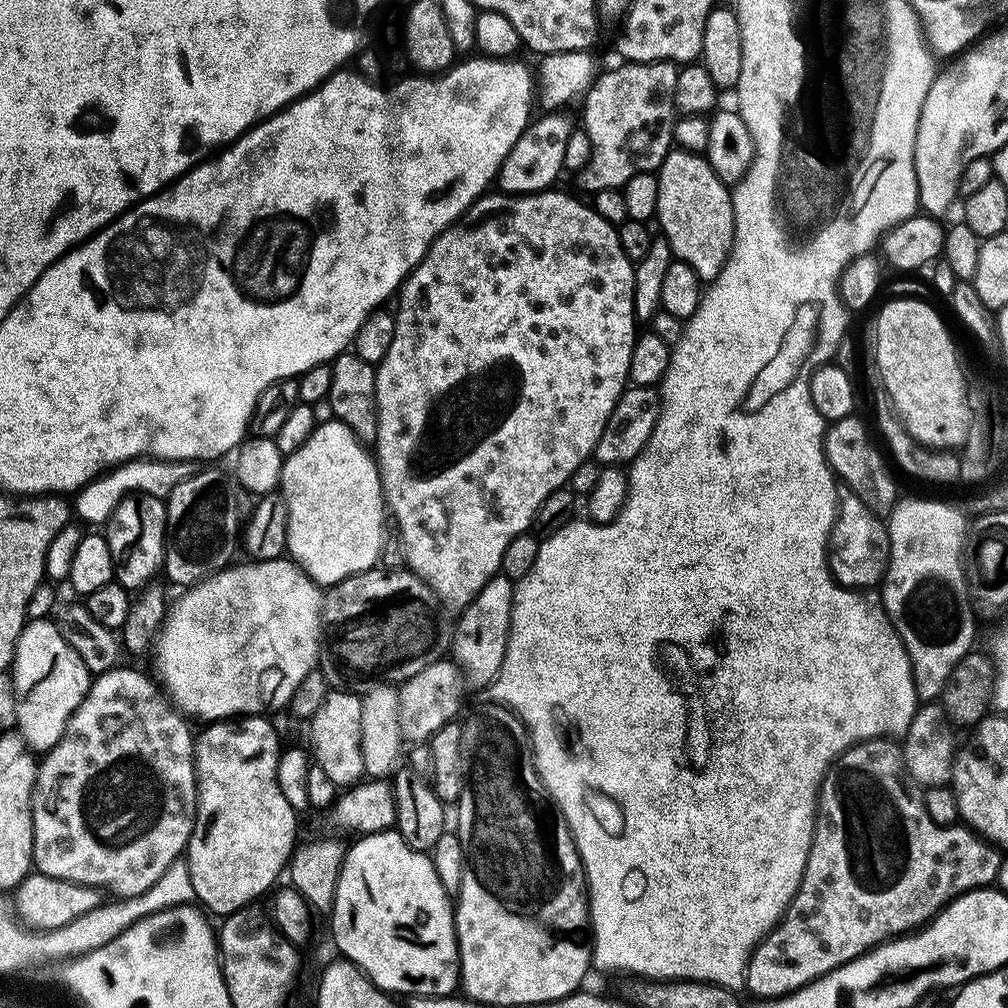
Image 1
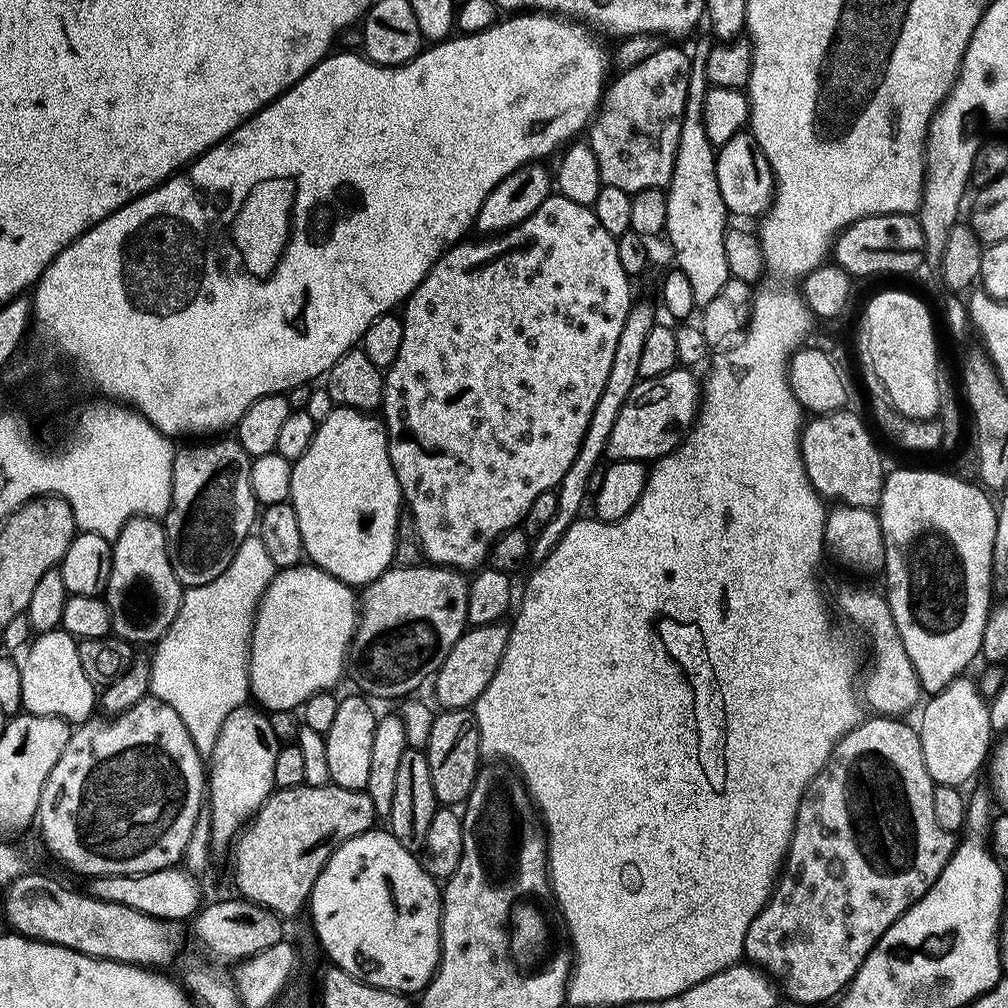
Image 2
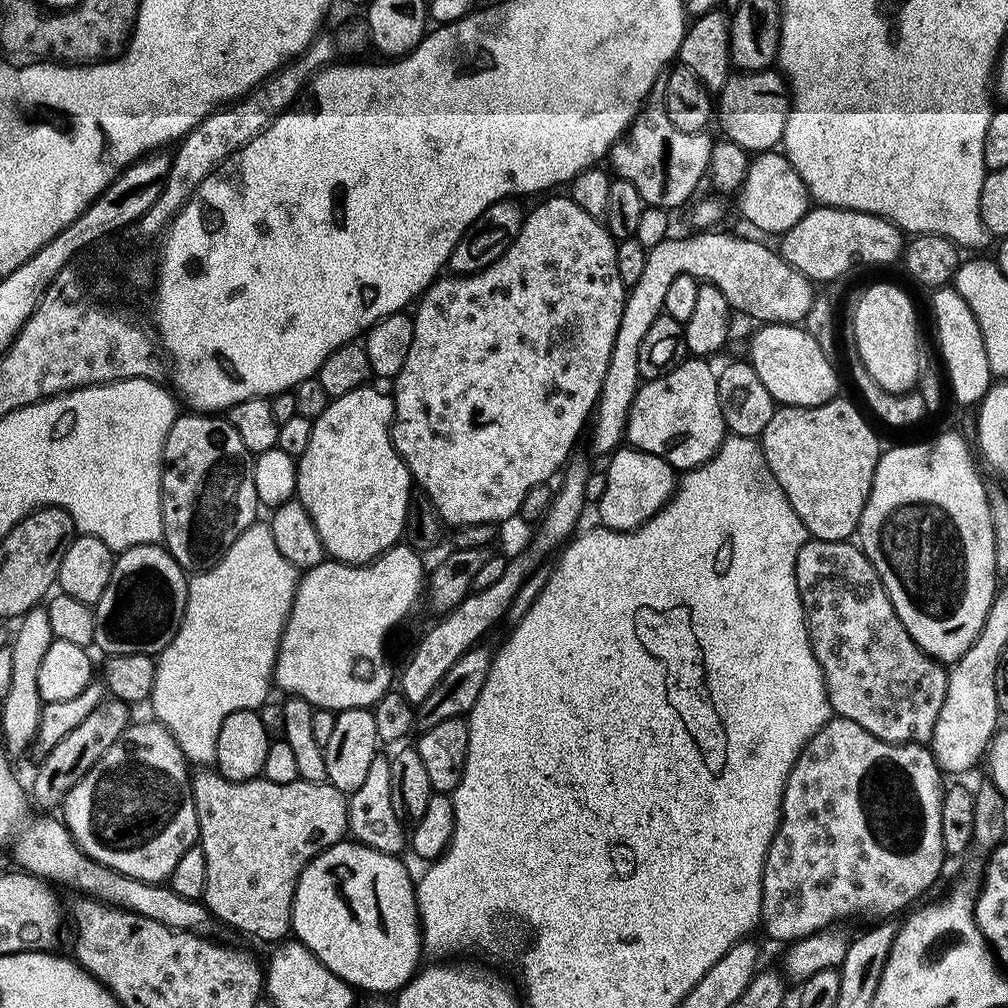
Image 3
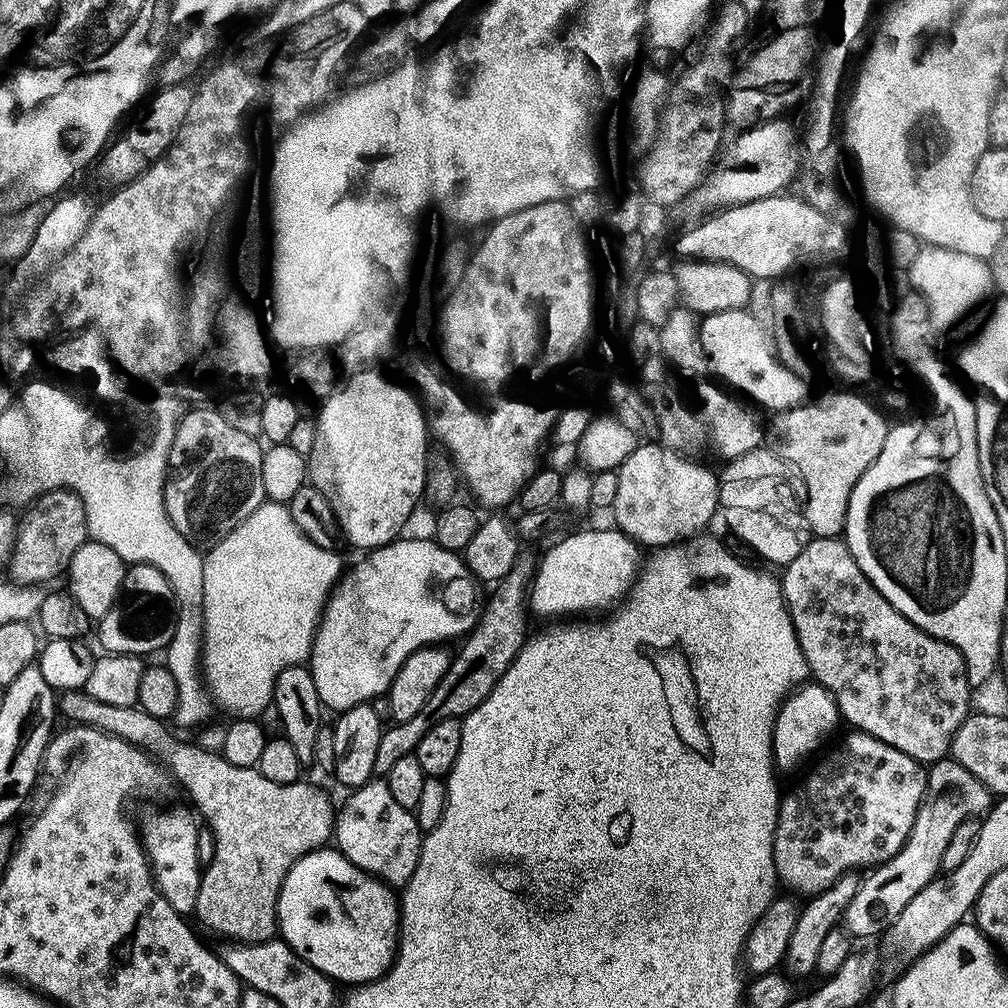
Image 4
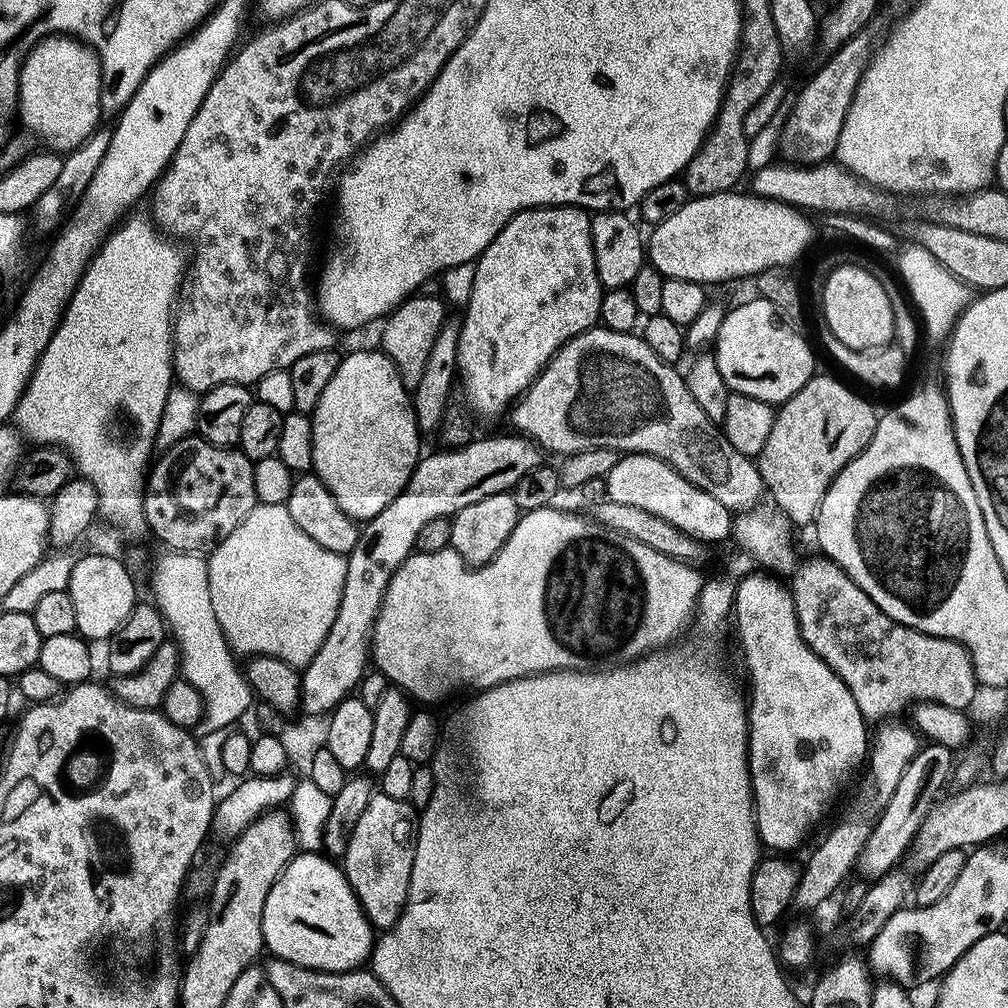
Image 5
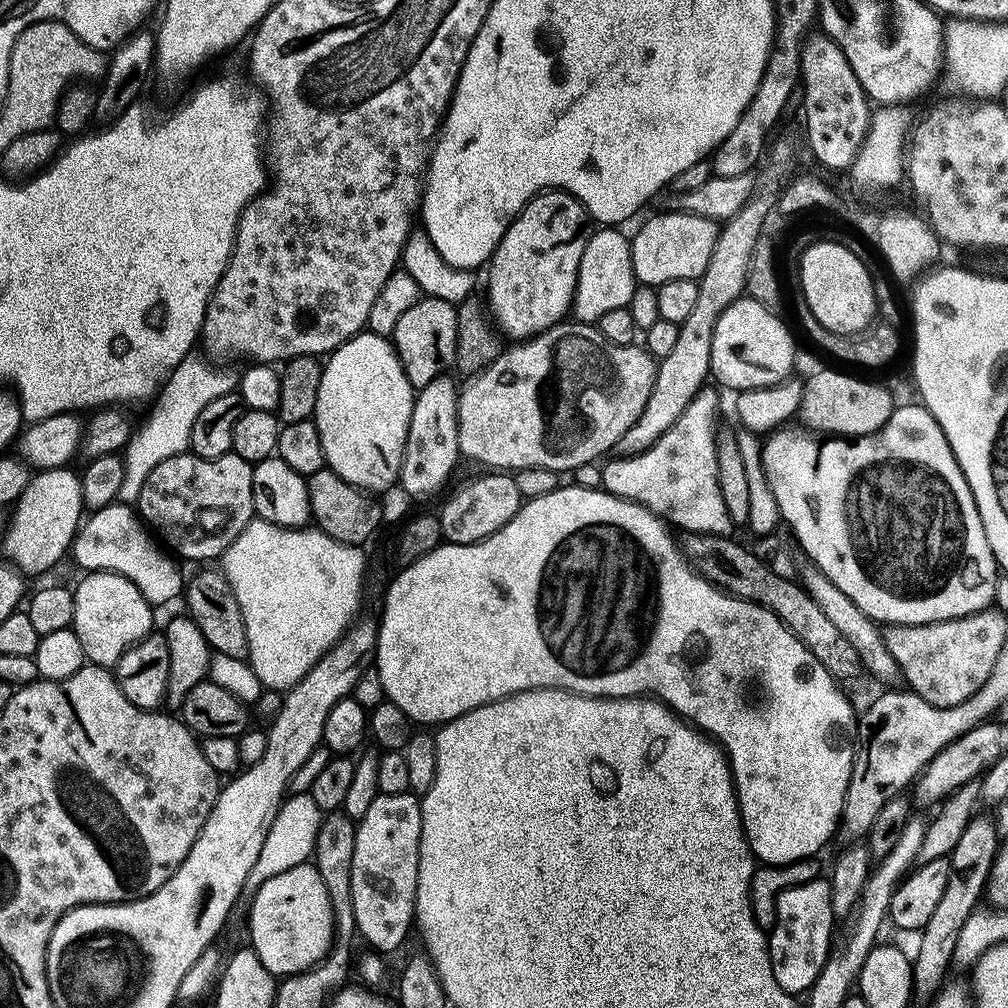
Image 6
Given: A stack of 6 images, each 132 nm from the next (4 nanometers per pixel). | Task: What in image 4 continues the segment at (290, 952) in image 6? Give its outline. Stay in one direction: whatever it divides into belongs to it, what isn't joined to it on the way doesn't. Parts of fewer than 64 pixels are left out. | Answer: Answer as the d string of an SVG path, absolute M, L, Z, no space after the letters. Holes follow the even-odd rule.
M325 846L318 848L316 851L306 854L298 862L294 862L292 869L286 874L286 878L282 882L282 890L280 897L276 903L276 927L278 929L279 939L285 940L291 948L301 956L306 962L310 962L310 966L314 966L322 974L326 974L334 982L341 985L359 986L361 984L369 984L371 980L378 980L389 968L396 958L396 941L400 934L400 906L398 896L389 885L383 880L377 880L368 872L362 871L358 866L354 866L354 862L350 862L350 858L346 858L335 847Z

